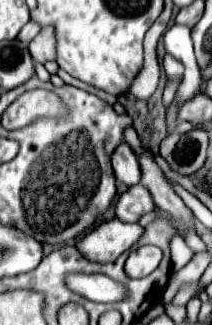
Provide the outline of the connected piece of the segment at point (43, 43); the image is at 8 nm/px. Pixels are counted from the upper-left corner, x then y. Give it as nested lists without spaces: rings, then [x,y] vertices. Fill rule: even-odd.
[[[42,27],[42,31],[30,41],[30,53],[34,61],[46,63],[56,59],[56,31],[54,27]]]

